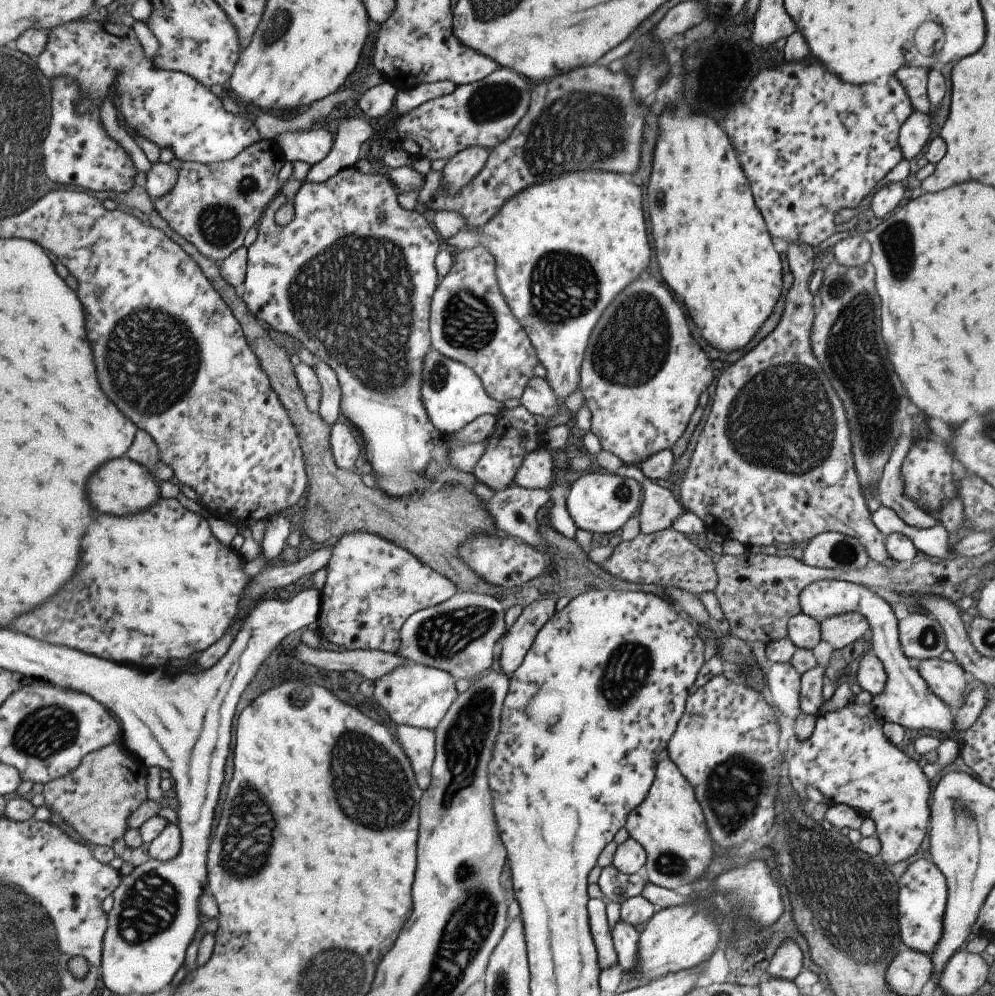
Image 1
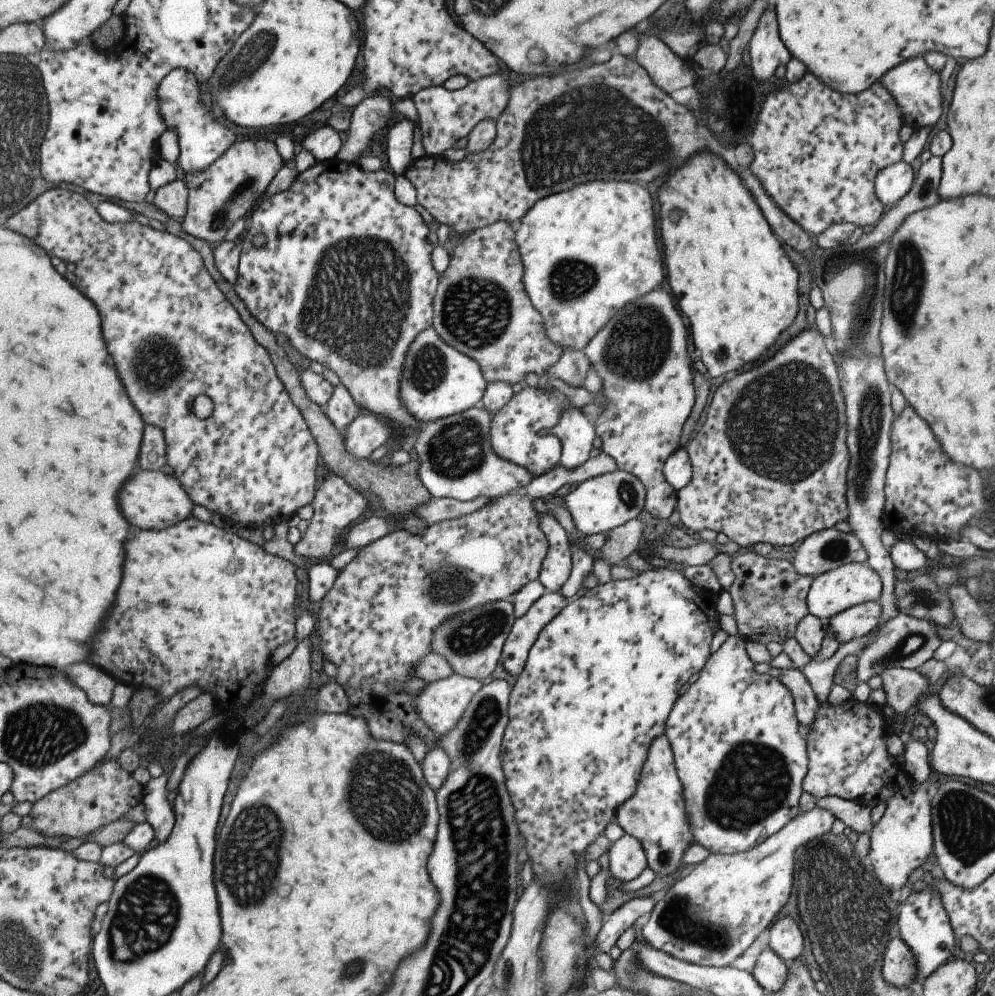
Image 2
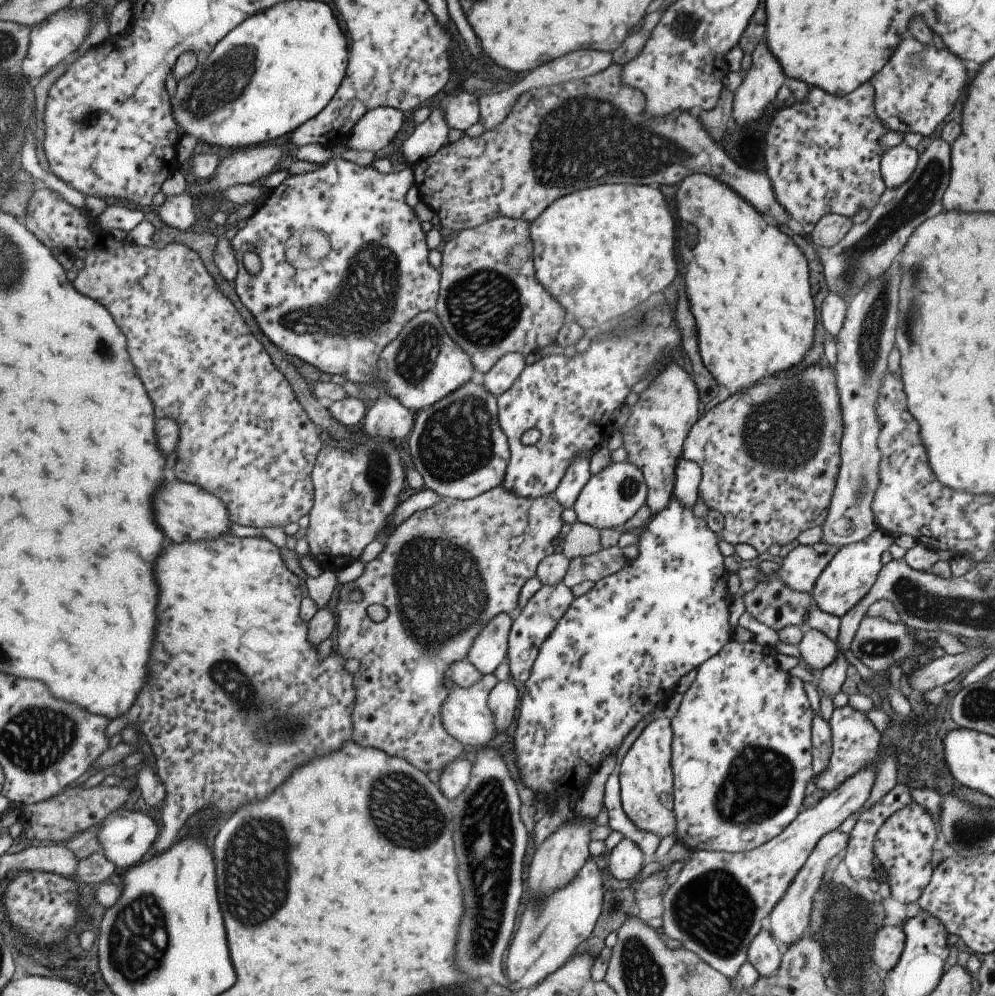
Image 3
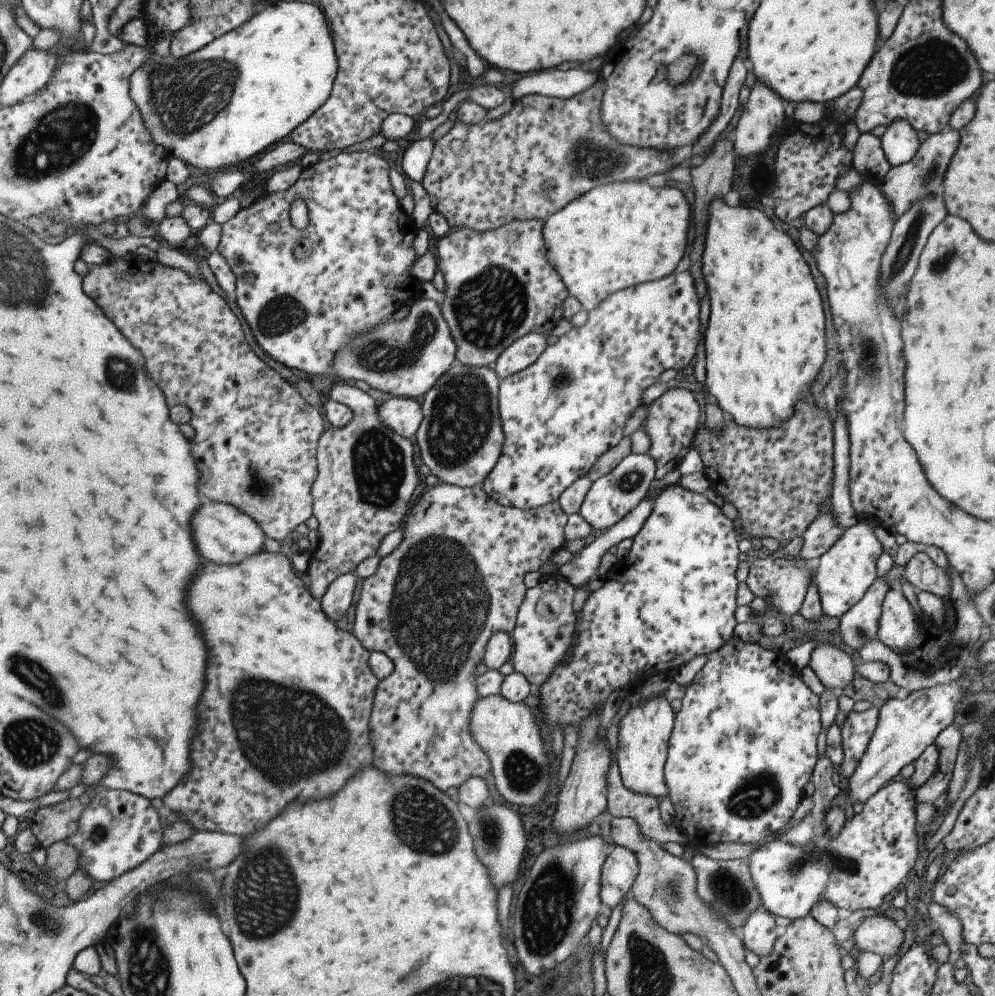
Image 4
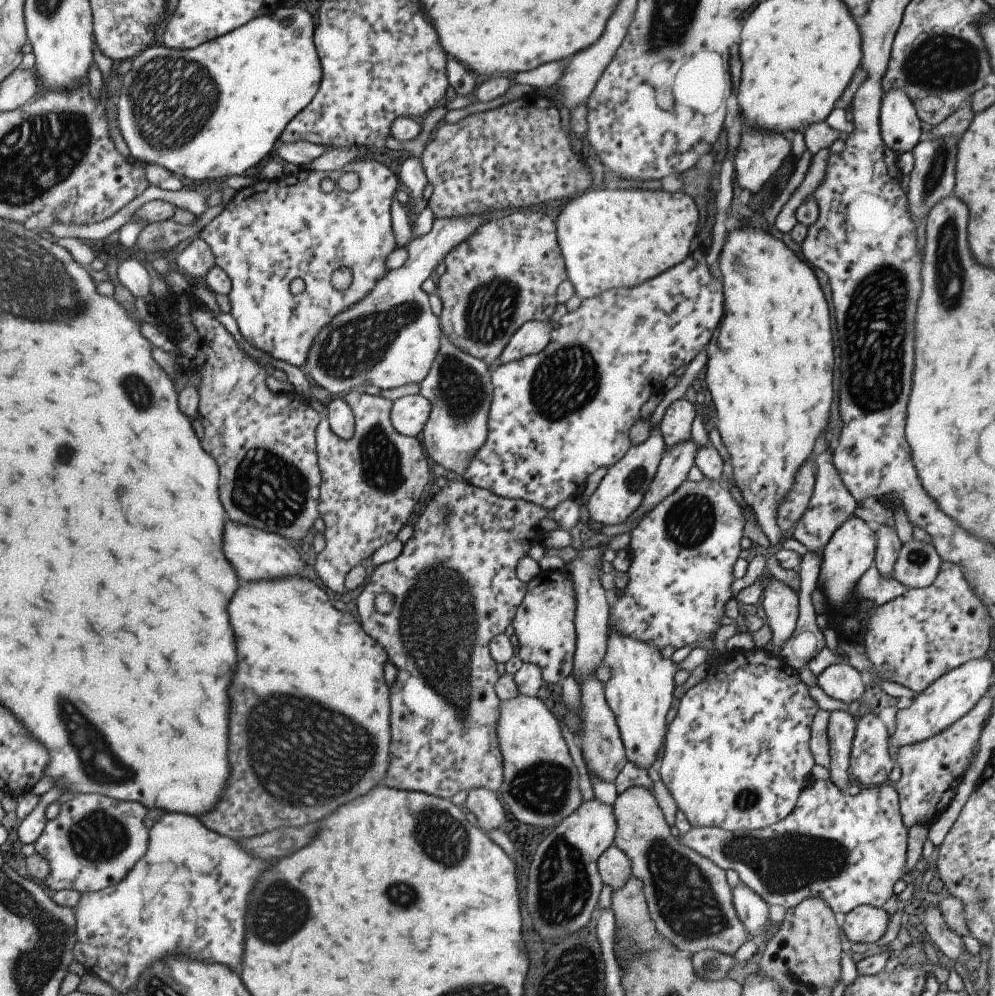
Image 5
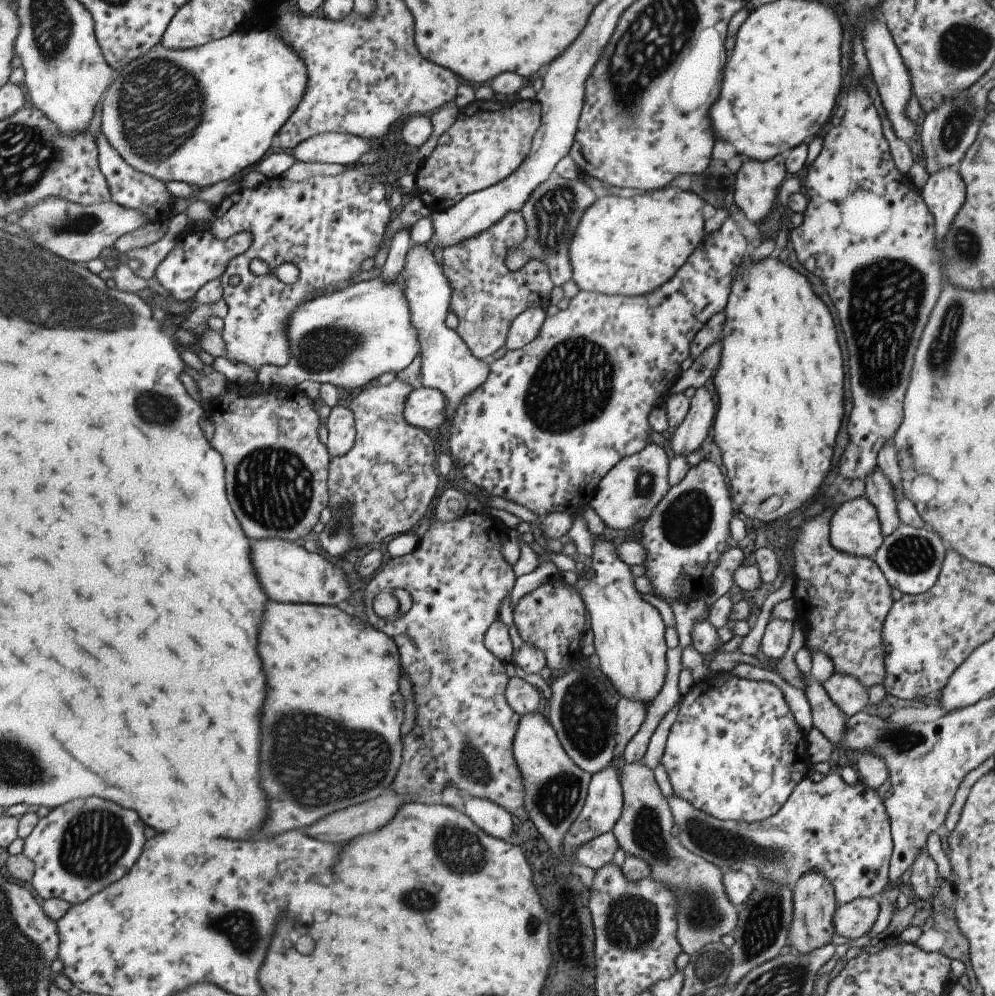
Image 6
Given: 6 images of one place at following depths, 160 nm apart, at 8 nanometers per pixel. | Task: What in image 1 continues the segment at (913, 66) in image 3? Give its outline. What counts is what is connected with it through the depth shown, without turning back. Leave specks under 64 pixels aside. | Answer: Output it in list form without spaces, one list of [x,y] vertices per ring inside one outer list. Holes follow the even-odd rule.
[[[899,67],[894,75],[904,88],[912,110],[928,113],[930,106],[926,97],[928,71],[921,67]]]

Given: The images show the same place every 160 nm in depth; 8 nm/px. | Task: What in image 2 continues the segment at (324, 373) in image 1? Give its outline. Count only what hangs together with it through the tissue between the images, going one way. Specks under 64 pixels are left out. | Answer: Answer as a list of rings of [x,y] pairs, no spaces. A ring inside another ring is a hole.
[[[342,383],[335,387],[334,395],[331,396],[325,410],[327,416],[343,434],[347,432],[353,420],[361,416],[359,415],[361,408],[357,406],[353,394]]]

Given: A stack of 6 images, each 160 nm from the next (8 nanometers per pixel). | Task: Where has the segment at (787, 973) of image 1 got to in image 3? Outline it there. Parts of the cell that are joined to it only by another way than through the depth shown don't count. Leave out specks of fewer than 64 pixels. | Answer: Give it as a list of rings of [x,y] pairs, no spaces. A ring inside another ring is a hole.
[[[837,829],[823,834],[815,842],[815,847],[803,862],[803,866],[793,876],[793,881],[787,886],[783,897],[775,904],[774,908],[771,908],[769,912],[769,934],[773,936],[774,941],[777,942],[781,949],[793,944],[793,942],[797,942],[801,936],[806,934],[811,906],[813,906],[813,897],[815,892],[819,890],[819,886],[821,886],[824,869],[833,856],[843,853],[847,845],[848,836],[849,834],[842,834]]]

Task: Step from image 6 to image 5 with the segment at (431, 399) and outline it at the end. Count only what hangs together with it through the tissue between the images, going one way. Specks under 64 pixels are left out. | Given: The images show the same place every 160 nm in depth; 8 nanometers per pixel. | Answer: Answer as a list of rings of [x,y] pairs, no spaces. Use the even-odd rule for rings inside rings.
[[[417,392],[413,395],[405,395],[394,402],[393,425],[405,436],[419,436],[423,434],[423,428],[429,422],[431,410],[433,406],[429,398],[424,398]]]

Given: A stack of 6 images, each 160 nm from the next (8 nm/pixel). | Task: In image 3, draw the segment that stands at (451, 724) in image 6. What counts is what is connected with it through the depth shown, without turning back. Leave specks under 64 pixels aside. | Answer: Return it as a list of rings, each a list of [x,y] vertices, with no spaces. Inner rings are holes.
[[[491,488],[490,491],[471,498],[470,500],[456,500],[441,495],[441,500],[433,506],[433,508],[425,508],[419,510],[415,514],[411,514],[409,520],[405,520],[397,529],[392,530],[384,537],[384,549],[374,560],[367,563],[367,568],[363,572],[361,578],[345,583],[338,587],[338,602],[335,612],[338,612],[339,622],[337,622],[337,652],[343,654],[349,660],[359,662],[360,669],[355,673],[355,688],[357,688],[357,704],[354,710],[355,738],[356,744],[363,748],[377,748],[389,756],[397,758],[405,758],[411,762],[416,768],[422,772],[428,773],[434,770],[443,772],[447,768],[447,764],[455,762],[457,758],[471,758],[471,749],[461,744],[461,740],[457,740],[455,736],[451,736],[451,732],[447,732],[445,724],[443,724],[443,706],[447,702],[447,698],[451,696],[449,690],[445,688],[445,684],[449,682],[449,668],[459,661],[468,661],[469,652],[475,644],[475,638],[483,632],[485,624],[489,620],[494,619],[499,614],[508,614],[512,617],[517,612],[517,598],[523,584],[529,579],[537,576],[537,567],[548,555],[555,553],[553,540],[559,536],[563,522],[561,513],[563,508],[556,502],[552,495],[539,496],[539,498],[519,498],[513,492],[505,492],[503,488]],[[359,590],[362,592],[363,598],[359,602],[355,602],[351,598],[351,594]],[[372,604],[382,605],[387,609],[387,618],[382,622],[373,622],[369,618],[369,606]]]

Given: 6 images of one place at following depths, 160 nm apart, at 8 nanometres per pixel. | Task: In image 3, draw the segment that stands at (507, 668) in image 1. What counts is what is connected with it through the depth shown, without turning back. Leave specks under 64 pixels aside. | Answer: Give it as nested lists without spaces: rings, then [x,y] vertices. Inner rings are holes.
[[[561,582],[553,586],[542,585],[533,596],[531,596],[523,608],[516,612],[513,623],[510,625],[510,648],[507,650],[507,661],[509,664],[509,675],[519,682],[525,683],[529,678],[533,662],[539,646],[543,640],[547,640],[549,632],[559,624],[561,616],[565,614],[567,608],[573,603],[574,597],[570,589]]]

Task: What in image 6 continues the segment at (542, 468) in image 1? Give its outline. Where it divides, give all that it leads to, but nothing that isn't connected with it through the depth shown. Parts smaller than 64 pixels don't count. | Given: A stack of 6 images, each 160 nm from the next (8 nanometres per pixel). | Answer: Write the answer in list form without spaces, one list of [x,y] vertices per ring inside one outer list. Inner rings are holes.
[[[427,245],[413,247],[406,258],[403,274],[406,276],[406,295],[412,308],[412,321],[420,330],[422,342],[421,382],[423,387],[437,389],[446,395],[446,418],[437,432],[437,438],[443,442],[450,438],[450,433],[456,424],[458,409],[474,391],[479,391],[487,382],[489,376],[489,361],[475,356],[469,345],[462,339],[456,329],[445,326],[445,318],[452,310],[452,285],[444,272],[439,268],[435,256]]]

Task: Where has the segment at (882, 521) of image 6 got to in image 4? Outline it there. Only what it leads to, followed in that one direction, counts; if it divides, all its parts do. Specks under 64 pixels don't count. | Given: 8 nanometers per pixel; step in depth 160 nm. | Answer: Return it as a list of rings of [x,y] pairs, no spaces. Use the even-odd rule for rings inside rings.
[[[883,576],[876,577],[861,599],[839,617],[839,636],[849,648],[858,651],[865,646],[865,642],[878,640],[875,632],[877,620],[883,598],[889,589],[892,586],[887,580],[883,580]]]

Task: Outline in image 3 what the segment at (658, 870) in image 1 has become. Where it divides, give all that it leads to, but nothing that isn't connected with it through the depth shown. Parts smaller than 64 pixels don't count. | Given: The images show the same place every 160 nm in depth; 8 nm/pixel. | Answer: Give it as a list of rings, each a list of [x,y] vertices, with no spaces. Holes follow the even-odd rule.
[[[660,714],[647,724],[631,744],[618,767],[620,806],[627,820],[641,832],[657,836],[659,841],[674,835],[675,820],[672,806],[672,774],[670,770],[670,744],[672,740],[670,720]]]

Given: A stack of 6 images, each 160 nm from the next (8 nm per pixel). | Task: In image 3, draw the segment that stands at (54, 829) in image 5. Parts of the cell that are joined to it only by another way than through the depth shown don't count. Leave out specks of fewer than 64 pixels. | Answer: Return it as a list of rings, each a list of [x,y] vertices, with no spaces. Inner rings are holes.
[[[125,806],[111,812],[101,822],[98,831],[101,851],[105,858],[109,858],[117,866],[118,873],[124,873],[142,863],[143,856],[153,849],[159,839],[159,826],[153,818],[149,818],[145,811],[129,810]]]

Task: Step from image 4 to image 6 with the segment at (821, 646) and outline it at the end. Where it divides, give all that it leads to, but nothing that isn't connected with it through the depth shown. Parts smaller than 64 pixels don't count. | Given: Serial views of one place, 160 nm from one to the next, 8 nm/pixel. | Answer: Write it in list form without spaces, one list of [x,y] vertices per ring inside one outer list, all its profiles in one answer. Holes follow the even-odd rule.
[[[833,670],[826,682],[820,685],[847,718],[863,711],[864,706],[868,703],[867,688],[854,676],[842,675]]]

